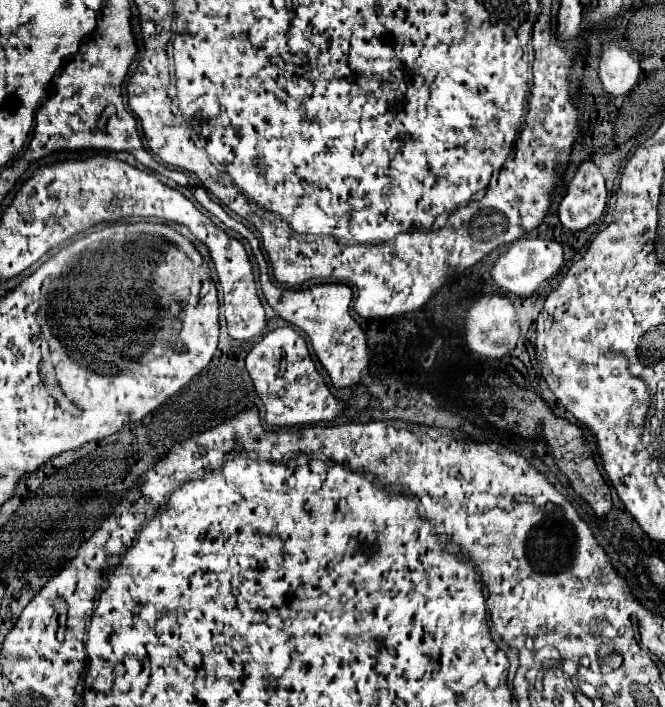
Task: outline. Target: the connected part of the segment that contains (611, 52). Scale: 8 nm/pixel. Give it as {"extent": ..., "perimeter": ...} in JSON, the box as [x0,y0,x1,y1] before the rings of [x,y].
{"extent":[600,40,640,96],"perimeter":[[[608,40],[602,46],[600,58],[600,80],[608,94],[620,96],[628,94],[640,76],[640,64],[632,58],[628,50],[620,46],[618,40]]]}

